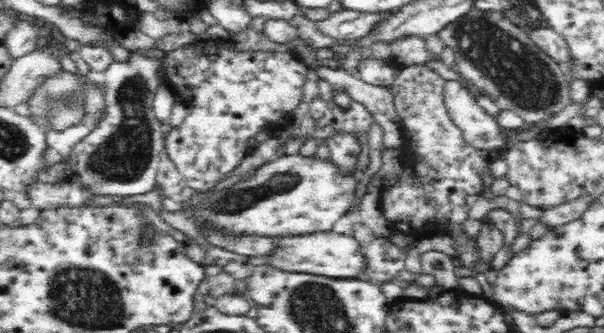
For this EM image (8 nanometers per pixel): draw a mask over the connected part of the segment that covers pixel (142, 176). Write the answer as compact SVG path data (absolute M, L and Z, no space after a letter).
M130 49L126 60L113 59L98 77L104 90L104 116L99 120L97 127L73 147L67 160L76 181L87 184L93 192L125 197L151 191L159 169L160 155L165 151L165 131L155 119L152 107L159 86L166 83L164 77L159 77L159 69L162 69L161 59L149 56L140 49Z

